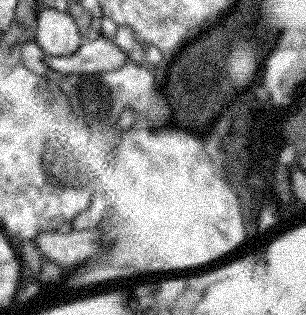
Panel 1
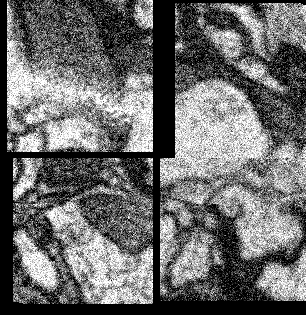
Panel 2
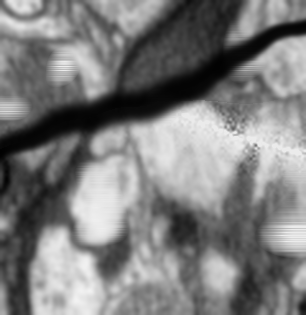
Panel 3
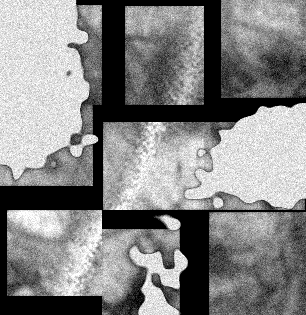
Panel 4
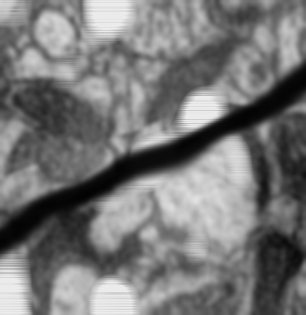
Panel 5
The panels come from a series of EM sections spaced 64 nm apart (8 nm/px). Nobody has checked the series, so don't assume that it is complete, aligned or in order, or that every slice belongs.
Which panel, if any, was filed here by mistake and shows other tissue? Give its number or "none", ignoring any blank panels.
none

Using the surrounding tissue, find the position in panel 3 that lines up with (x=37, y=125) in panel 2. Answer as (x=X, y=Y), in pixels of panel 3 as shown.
(x=86, y=30)

